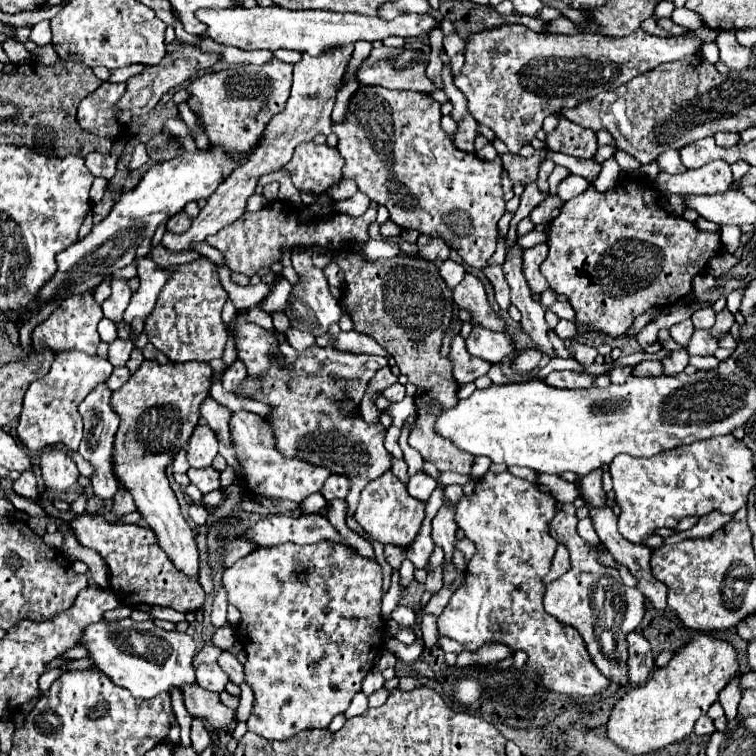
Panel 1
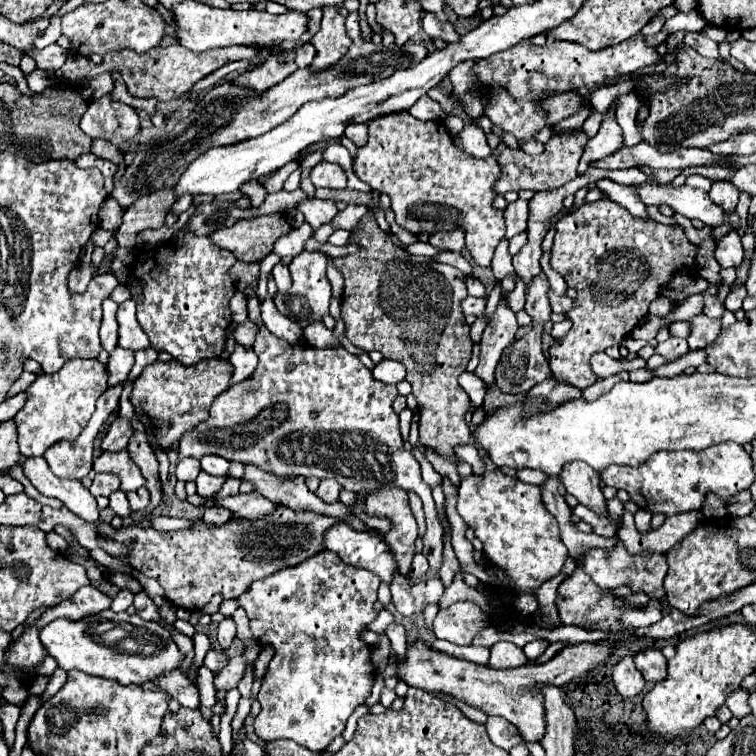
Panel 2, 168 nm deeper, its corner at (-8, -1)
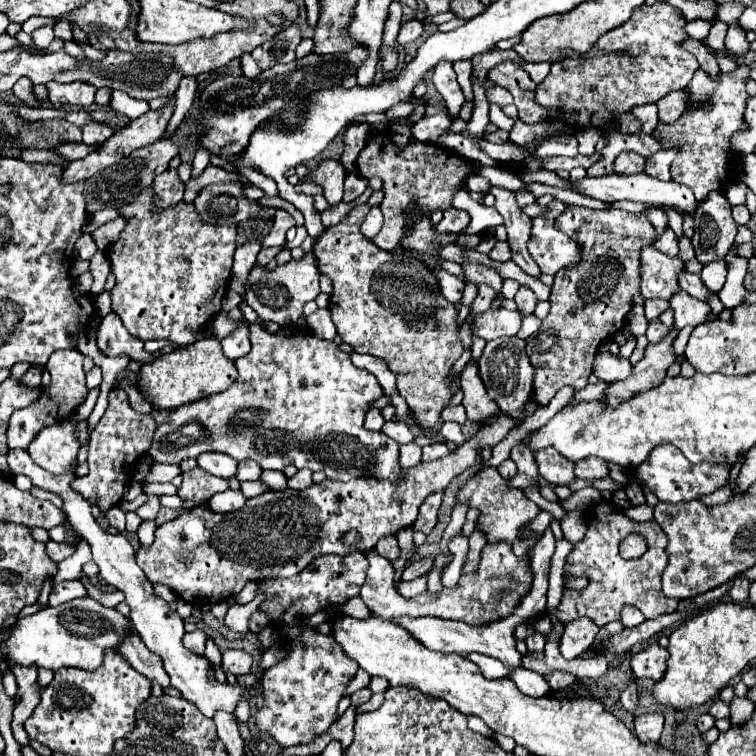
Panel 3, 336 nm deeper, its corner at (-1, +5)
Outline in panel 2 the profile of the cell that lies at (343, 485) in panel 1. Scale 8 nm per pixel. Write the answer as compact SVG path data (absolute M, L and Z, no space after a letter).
M322 480L318 490L314 492L320 500L332 504L332 502L338 502L338 492L340 492L340 484L336 480Z

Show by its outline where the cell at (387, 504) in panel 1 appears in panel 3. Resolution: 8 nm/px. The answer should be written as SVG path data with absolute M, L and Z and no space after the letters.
M387 534L387 536L383 536L383 538L377 542L375 548L377 548L379 554L383 554L383 556L389 558L389 560L397 560L397 558L399 558L399 552L401 552L395 534Z

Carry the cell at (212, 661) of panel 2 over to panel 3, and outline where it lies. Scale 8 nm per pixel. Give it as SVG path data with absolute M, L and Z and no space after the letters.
M195 630L195 632L183 636L183 644L185 644L191 652L195 652L195 654L199 654L199 656L203 656L203 652L205 652L205 642L207 642L207 636L205 636L203 630Z

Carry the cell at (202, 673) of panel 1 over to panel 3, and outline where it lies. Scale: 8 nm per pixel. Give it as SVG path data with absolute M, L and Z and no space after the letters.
M225 650L223 652L221 668L225 674L233 674L233 676L249 674L251 666L253 666L253 658L247 652L243 652L243 650Z

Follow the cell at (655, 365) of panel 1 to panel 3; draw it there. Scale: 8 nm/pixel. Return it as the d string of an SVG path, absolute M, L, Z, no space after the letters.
M599 380L597 384L587 384L583 390L579 390L579 392L575 394L575 398L573 398L569 404L581 402L581 400L599 400L599 398L605 394L605 390L609 388L609 384L611 384L611 382L603 382L603 380Z

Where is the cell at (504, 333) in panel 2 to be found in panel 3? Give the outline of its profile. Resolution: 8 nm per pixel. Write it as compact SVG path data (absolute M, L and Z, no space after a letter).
M471 360L465 364L465 368L461 372L461 390L465 394L463 406L467 410L467 418L487 420L487 418L491 418L491 414L499 414L499 408L487 396L487 390L479 376L477 360Z

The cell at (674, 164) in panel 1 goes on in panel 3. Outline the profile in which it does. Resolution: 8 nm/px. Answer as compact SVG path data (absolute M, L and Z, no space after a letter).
M737 66L731 74L719 74L719 78L709 78L703 70L697 70L687 90L691 94L693 106L675 124L659 124L653 135L661 142L662 149L679 148L675 162L671 164L671 178L683 182L695 190L695 198L707 198L711 190L725 190L729 184L729 142L727 138L743 128L743 110L747 102L745 78L749 78L747 66Z

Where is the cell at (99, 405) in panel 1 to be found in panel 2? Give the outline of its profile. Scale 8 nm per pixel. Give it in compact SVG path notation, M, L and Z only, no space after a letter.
M122 490L110 494L110 508L112 508L112 512L114 512L116 516L120 516L120 518L128 518L128 516L132 514L130 504L128 504L128 498L126 498L126 494L124 494Z

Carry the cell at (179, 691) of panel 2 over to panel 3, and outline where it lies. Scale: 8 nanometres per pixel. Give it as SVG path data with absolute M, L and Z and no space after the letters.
M137 634L131 636L131 642L123 642L123 650L119 652L139 674L147 676L153 682L159 682L163 688L169 688L169 678L167 672L163 668L161 658L147 650L147 646L141 642L141 638Z

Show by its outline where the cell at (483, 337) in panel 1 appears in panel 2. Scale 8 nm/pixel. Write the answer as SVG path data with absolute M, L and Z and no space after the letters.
M468 296L466 300L462 300L462 312L464 312L466 316L468 316L468 314L482 316L482 312L484 312L484 304L486 304L486 300L484 300L484 298Z

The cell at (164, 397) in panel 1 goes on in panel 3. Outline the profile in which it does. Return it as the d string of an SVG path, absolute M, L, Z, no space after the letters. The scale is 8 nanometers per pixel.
M203 338L183 350L177 348L155 358L153 362L143 364L137 374L137 388L153 408L171 412L183 404L191 404L215 392L227 390L235 378L237 370L229 358L225 360L221 344L213 338Z

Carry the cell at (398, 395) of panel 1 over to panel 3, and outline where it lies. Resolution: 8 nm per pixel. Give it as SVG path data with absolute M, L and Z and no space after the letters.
M372 409L367 413L365 418L365 428L369 430L380 431L385 420L381 415L380 409Z

